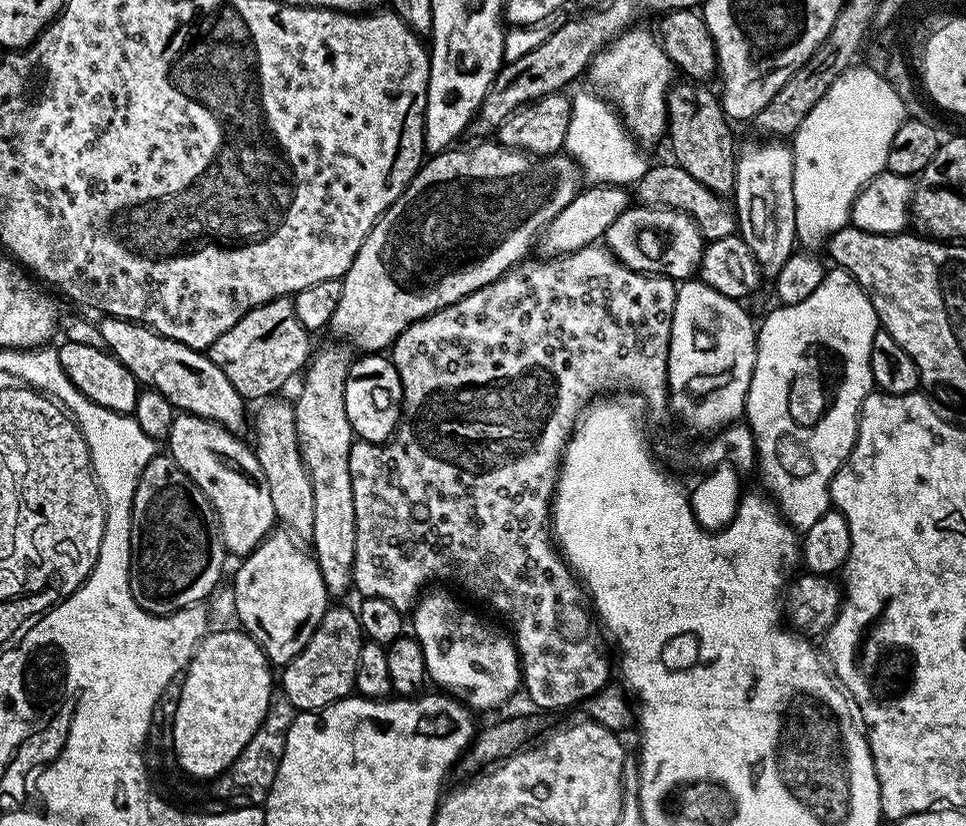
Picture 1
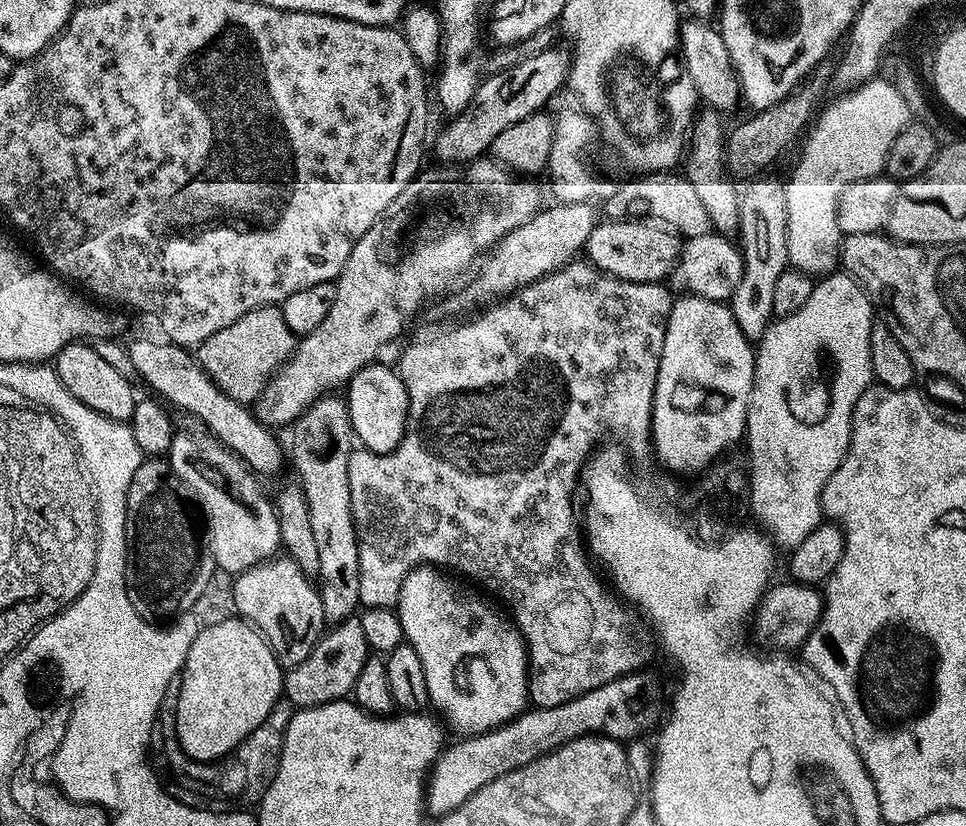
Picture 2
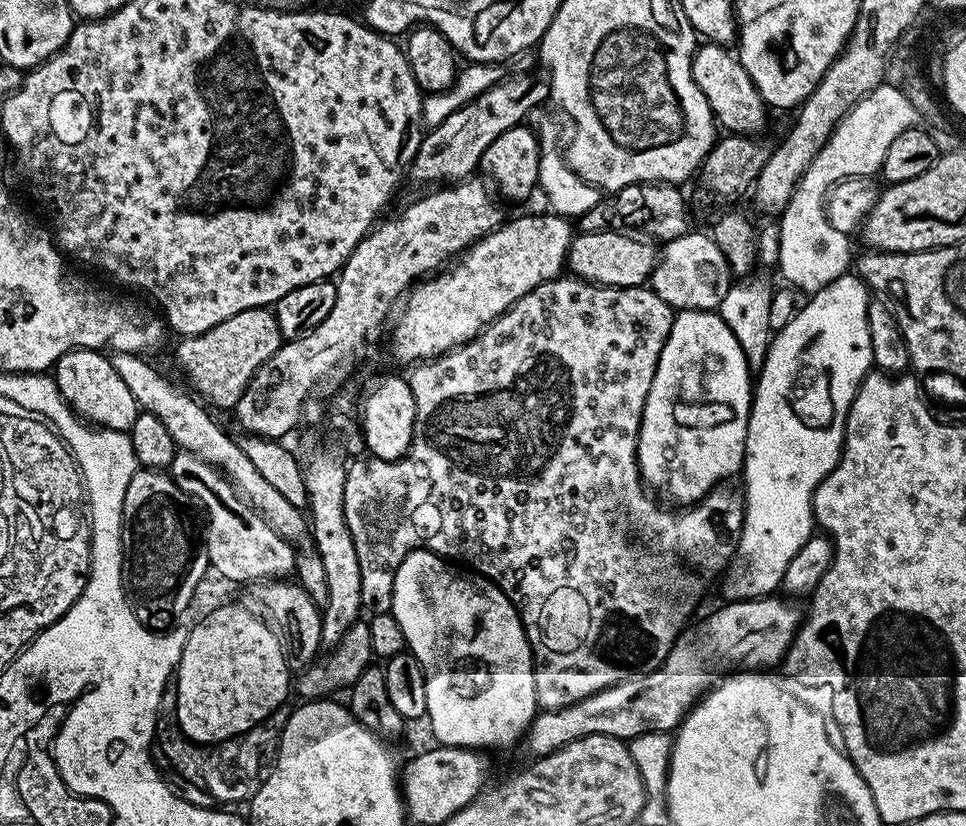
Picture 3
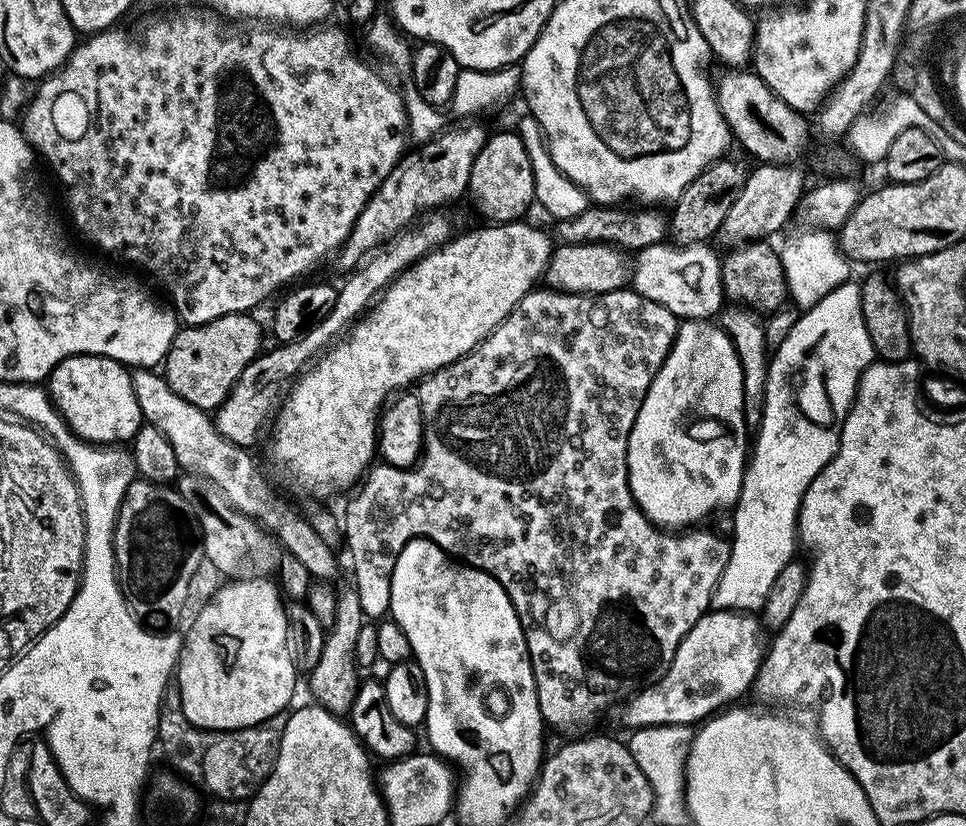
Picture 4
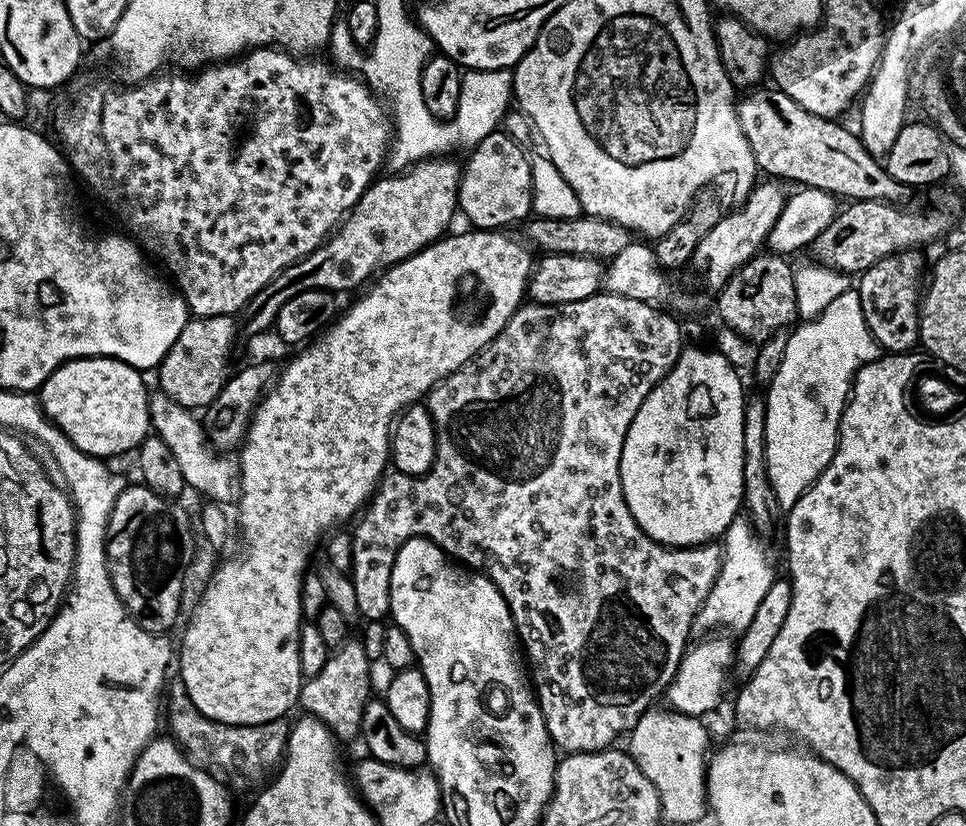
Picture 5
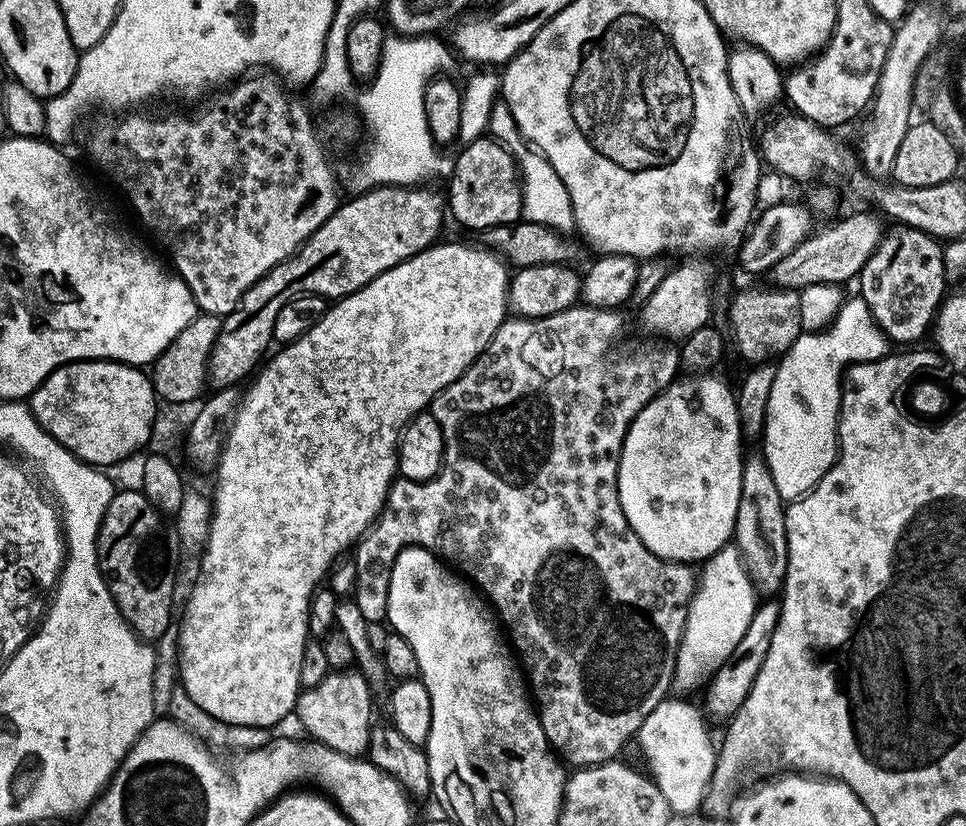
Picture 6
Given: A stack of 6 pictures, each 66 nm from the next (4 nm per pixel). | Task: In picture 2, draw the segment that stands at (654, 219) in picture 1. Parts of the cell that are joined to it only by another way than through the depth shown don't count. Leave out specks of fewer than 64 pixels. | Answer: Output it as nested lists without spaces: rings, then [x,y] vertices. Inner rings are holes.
[[[610,220],[597,223],[586,245],[587,263],[619,280],[635,284],[659,284],[667,281],[680,258],[682,240],[675,231],[655,222]]]

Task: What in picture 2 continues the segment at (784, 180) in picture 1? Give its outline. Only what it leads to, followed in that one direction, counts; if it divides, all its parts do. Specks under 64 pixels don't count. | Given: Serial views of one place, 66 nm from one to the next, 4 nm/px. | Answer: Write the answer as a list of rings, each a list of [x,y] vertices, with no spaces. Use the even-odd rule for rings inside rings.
[[[756,178],[740,197],[740,231],[738,244],[744,253],[744,277],[734,290],[730,307],[744,337],[758,342],[766,334],[774,317],[774,285],[787,272],[788,251],[786,250],[786,194],[784,184],[776,180]]]

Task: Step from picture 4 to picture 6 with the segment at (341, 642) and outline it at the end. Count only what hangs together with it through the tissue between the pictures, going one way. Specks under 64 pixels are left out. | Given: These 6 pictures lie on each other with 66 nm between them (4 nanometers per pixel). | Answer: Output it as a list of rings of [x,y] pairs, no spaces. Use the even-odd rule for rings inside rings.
[[[355,667],[332,670],[322,682],[318,682],[318,686],[305,688],[296,697],[294,716],[300,719],[301,726],[315,743],[330,746],[330,750],[338,750],[338,754],[363,757],[368,750],[374,723],[372,696],[373,688]]]

